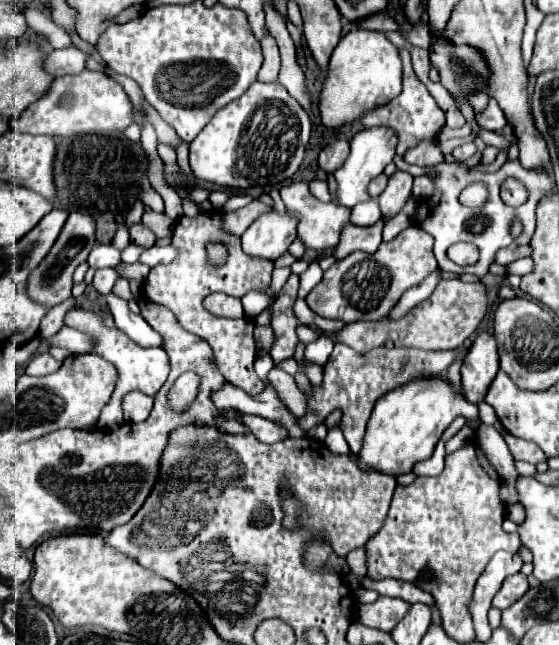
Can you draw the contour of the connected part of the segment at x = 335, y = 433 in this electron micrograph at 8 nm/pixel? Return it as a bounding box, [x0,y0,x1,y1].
[326,427,350,453]

